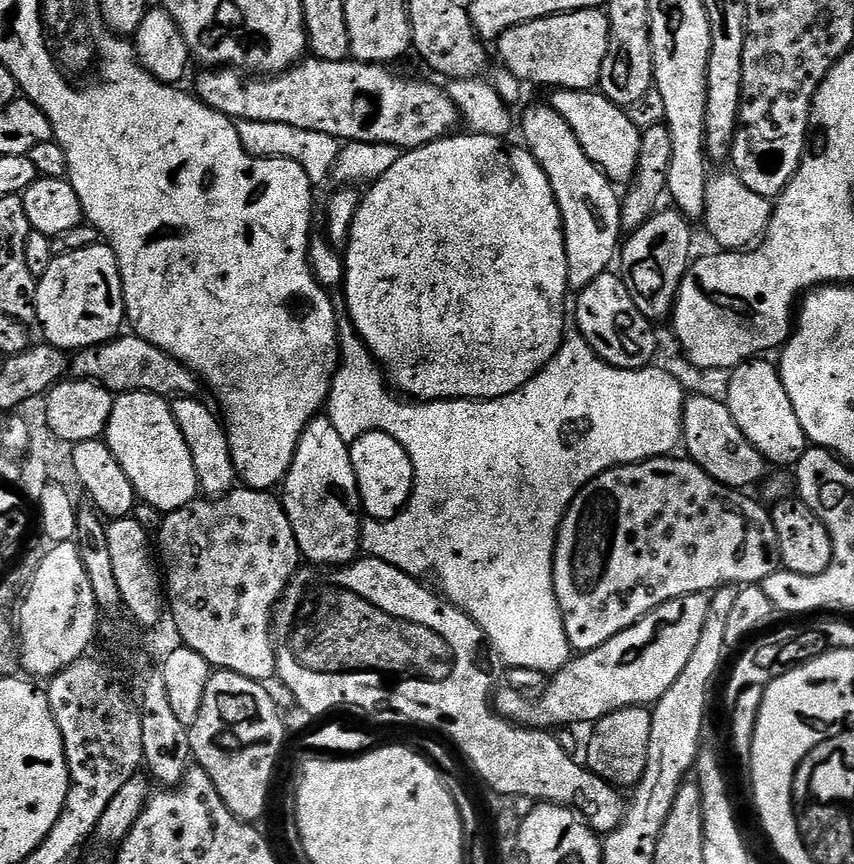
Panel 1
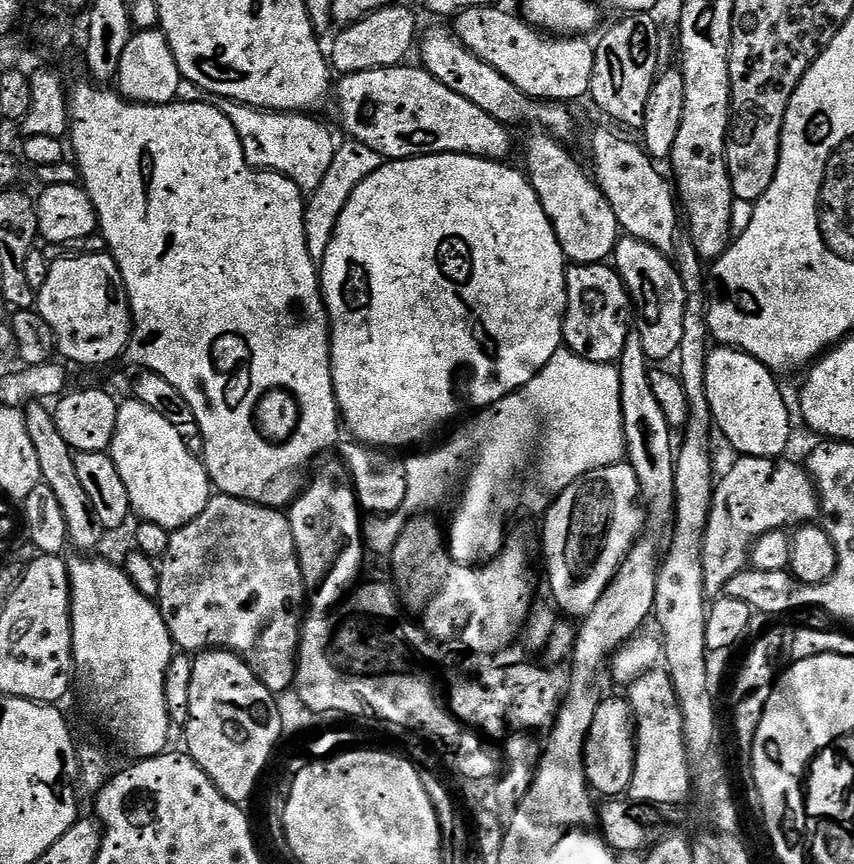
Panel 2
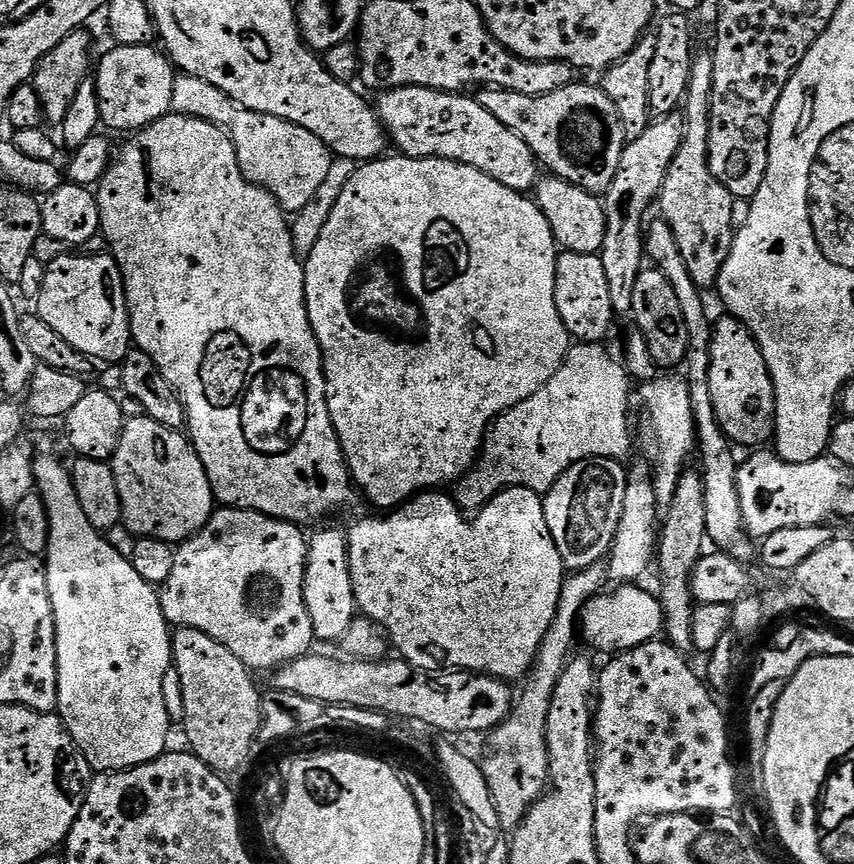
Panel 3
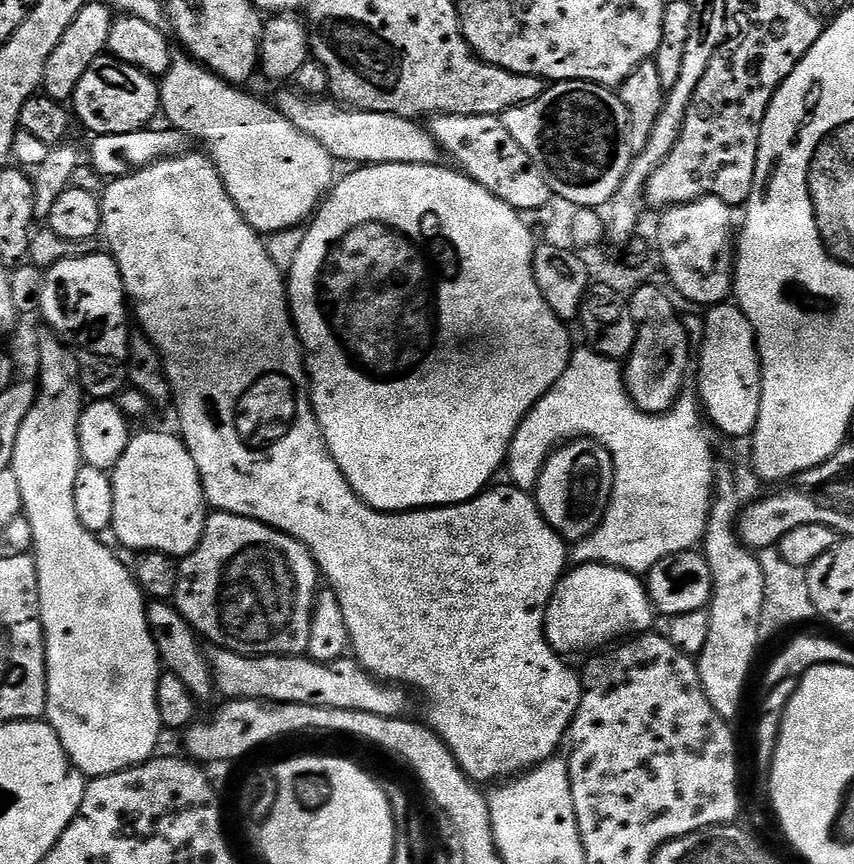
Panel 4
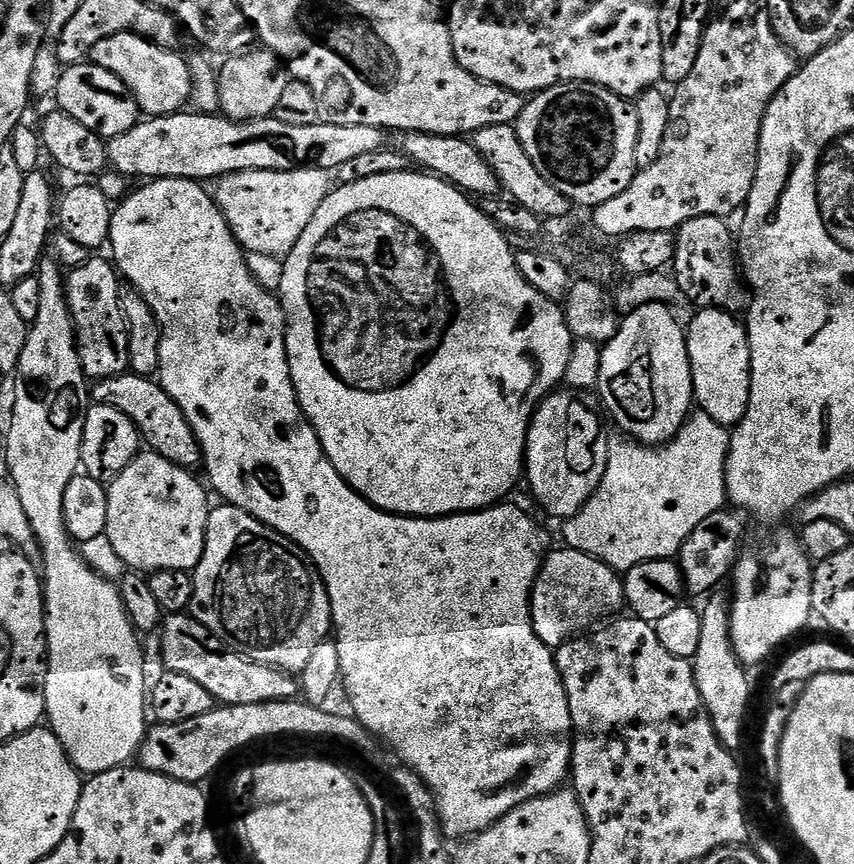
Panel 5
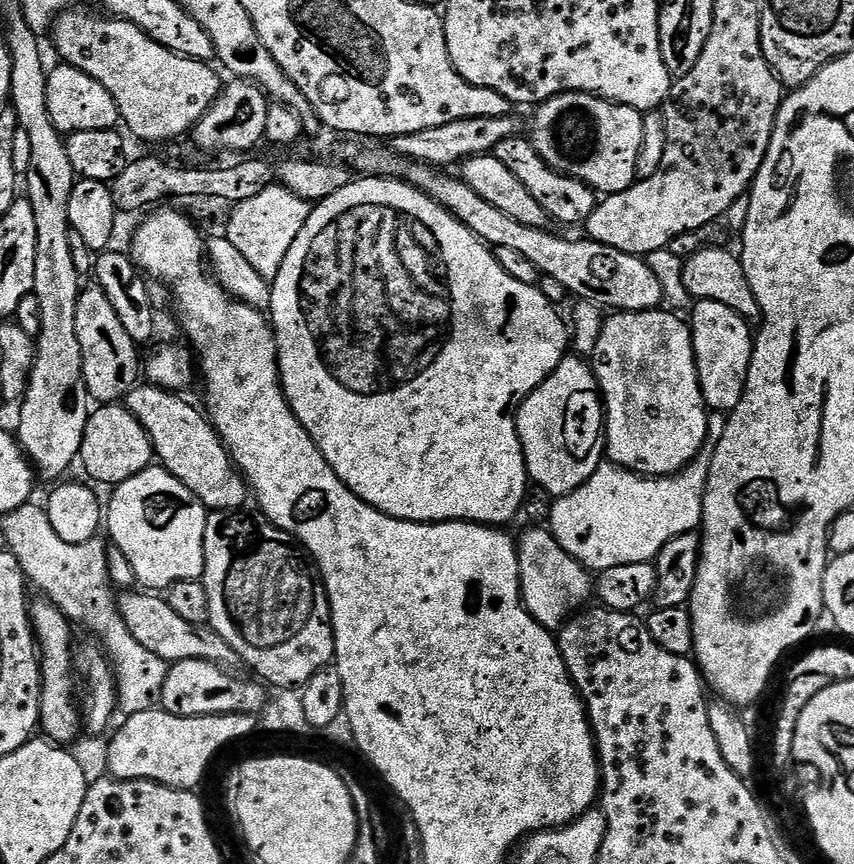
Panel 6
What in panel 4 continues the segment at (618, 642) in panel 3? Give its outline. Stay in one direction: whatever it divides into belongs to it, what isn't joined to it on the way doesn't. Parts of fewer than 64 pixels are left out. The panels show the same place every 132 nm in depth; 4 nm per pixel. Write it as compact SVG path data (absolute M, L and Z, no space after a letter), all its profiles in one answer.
M581 562L576 569L574 568L565 571L560 579L545 620L545 632L554 651L561 654L588 651L591 653L621 638L644 634L651 629L648 627L652 624L654 607L652 599L648 596L645 581L637 573L628 572L625 568L616 568L612 564L587 562Z

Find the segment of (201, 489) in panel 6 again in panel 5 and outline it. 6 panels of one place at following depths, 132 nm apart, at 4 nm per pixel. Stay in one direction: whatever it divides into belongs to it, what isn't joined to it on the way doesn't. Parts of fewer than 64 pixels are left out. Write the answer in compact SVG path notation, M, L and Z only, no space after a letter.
M129 370L123 376L107 376L99 381L91 389L90 396L95 403L105 404L111 408L121 408L139 428L147 447L157 452L159 456L165 456L168 460L179 464L181 468L189 470L195 469L195 464L201 463L200 443L192 433L186 414L155 379L138 376Z

